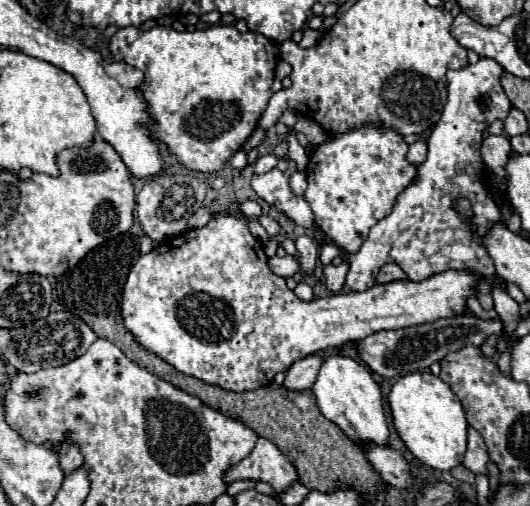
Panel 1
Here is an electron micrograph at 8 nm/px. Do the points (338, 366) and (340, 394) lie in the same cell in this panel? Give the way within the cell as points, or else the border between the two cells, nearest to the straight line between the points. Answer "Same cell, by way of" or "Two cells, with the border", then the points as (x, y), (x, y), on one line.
Same cell, by way of (336, 379)

